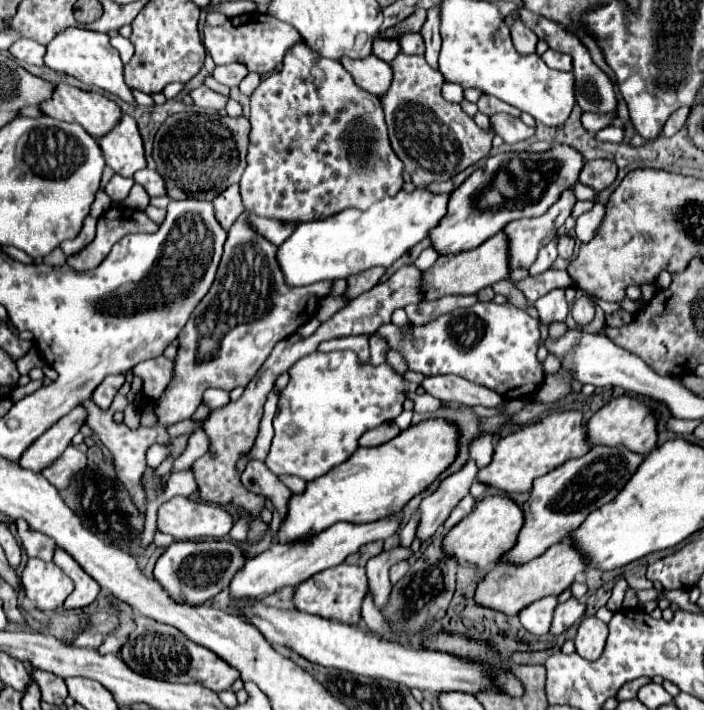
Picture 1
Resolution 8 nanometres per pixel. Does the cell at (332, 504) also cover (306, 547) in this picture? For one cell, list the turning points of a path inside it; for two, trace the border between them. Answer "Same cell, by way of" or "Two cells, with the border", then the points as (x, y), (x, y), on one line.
Two cells, with the border (279, 543), (295, 541), (300, 539), (300, 537), (315, 536), (316, 533), (324, 532), (333, 524), (338, 524), (339, 522), (350, 522), (353, 524)

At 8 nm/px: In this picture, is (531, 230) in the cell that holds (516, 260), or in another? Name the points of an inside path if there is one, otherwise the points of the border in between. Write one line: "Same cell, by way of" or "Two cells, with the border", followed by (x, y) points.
Same cell, by way of (520, 244)

